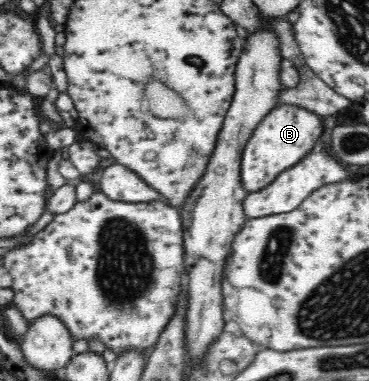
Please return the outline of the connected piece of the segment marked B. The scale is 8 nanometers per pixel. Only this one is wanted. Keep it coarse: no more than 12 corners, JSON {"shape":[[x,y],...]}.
{"shape":[[291,103],[244,146],[241,178],[260,191],[313,151],[322,118]]}

